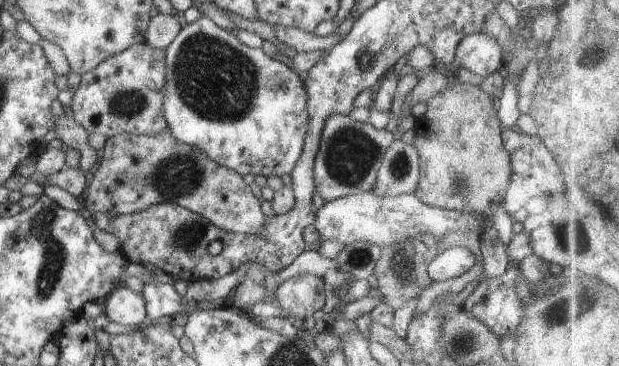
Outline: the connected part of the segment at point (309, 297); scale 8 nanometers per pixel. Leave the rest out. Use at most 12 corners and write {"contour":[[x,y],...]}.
{"contour":[[309,274],[280,283],[277,306],[304,321],[326,300],[323,278]]}

